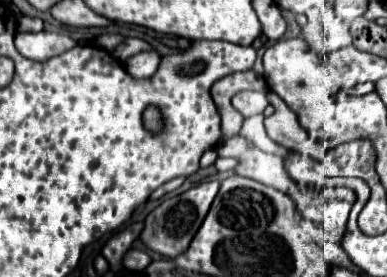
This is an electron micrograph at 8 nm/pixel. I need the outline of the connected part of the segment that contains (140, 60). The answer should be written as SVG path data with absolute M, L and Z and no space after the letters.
M142 51L142 53L132 55L126 61L126 71L138 79L140 77L152 77L158 69L158 63L160 63L160 55L156 51Z

